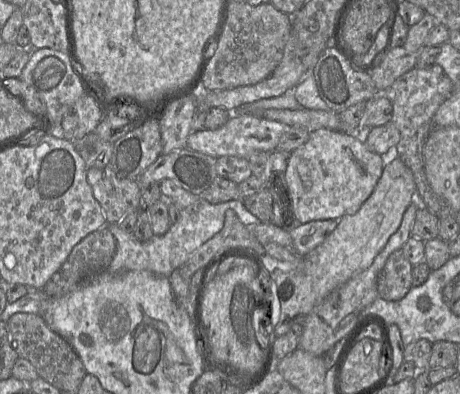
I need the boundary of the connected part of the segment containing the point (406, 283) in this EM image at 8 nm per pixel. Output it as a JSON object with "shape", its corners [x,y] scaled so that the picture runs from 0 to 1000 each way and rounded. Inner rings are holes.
{"shape":[[[874,632],[857,637],[820,703],[824,754],[846,764],[872,761],[896,726],[898,673]]]}

